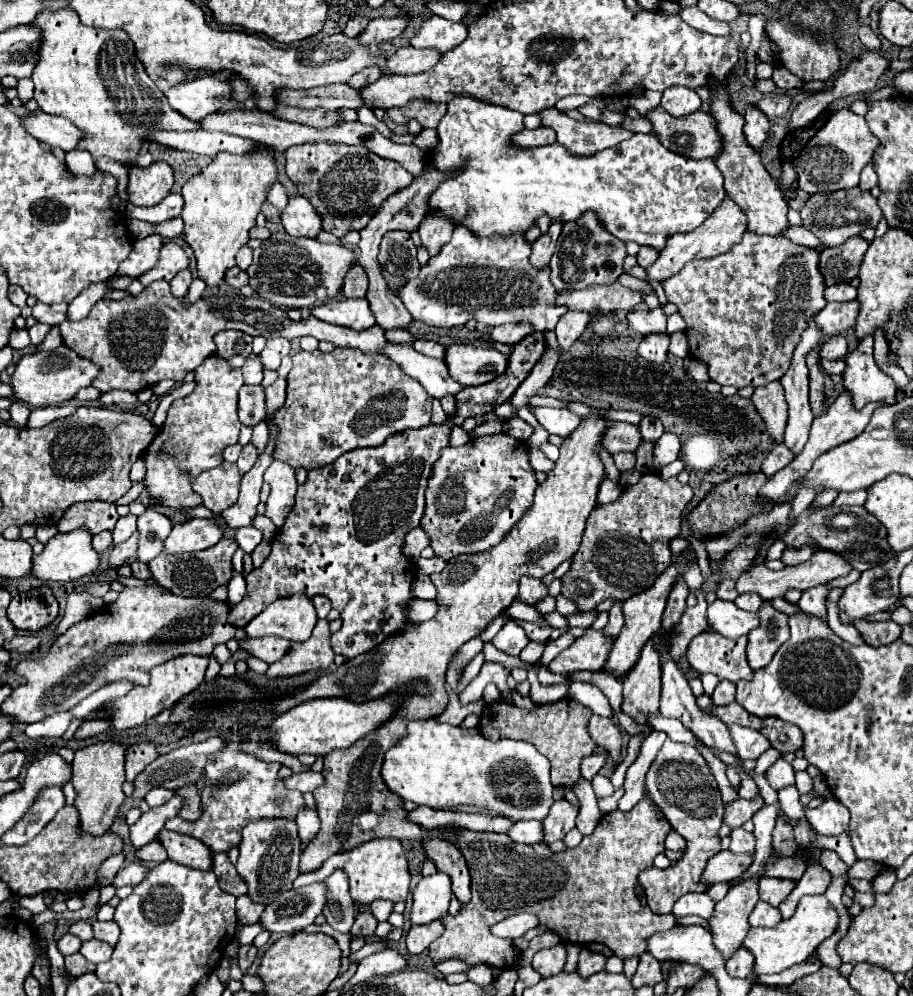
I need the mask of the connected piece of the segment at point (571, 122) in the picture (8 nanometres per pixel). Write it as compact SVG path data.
M544 109L542 125L552 127L556 131L556 139L574 155L596 155L608 147L618 145L624 139L630 139L632 133L620 127L610 127L606 123L590 123L590 121L576 121L568 115L560 113L558 109Z

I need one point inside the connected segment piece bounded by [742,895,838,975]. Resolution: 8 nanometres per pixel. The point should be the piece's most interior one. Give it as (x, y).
(792, 940)

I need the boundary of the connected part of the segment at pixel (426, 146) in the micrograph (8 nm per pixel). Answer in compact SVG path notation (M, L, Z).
M422 129L422 133L414 139L414 145L420 147L424 153L432 151L432 147L436 147L436 143L438 143L436 129Z

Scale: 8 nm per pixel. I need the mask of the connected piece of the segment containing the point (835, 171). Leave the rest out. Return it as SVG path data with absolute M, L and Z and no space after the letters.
M840 109L832 113L828 121L820 127L820 131L804 145L800 153L800 159L796 165L798 187L804 189L808 195L858 187L860 171L864 169L864 165L872 161L874 149L878 145L880 143L870 133L864 117L852 113L850 109Z

